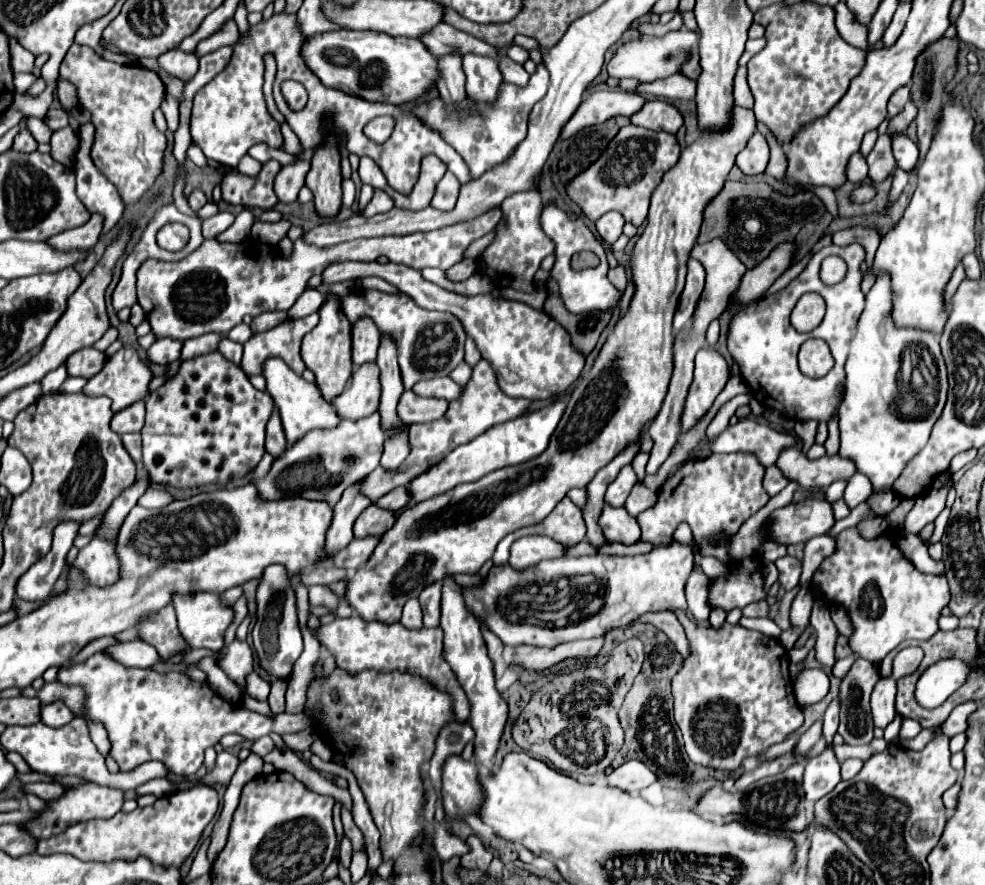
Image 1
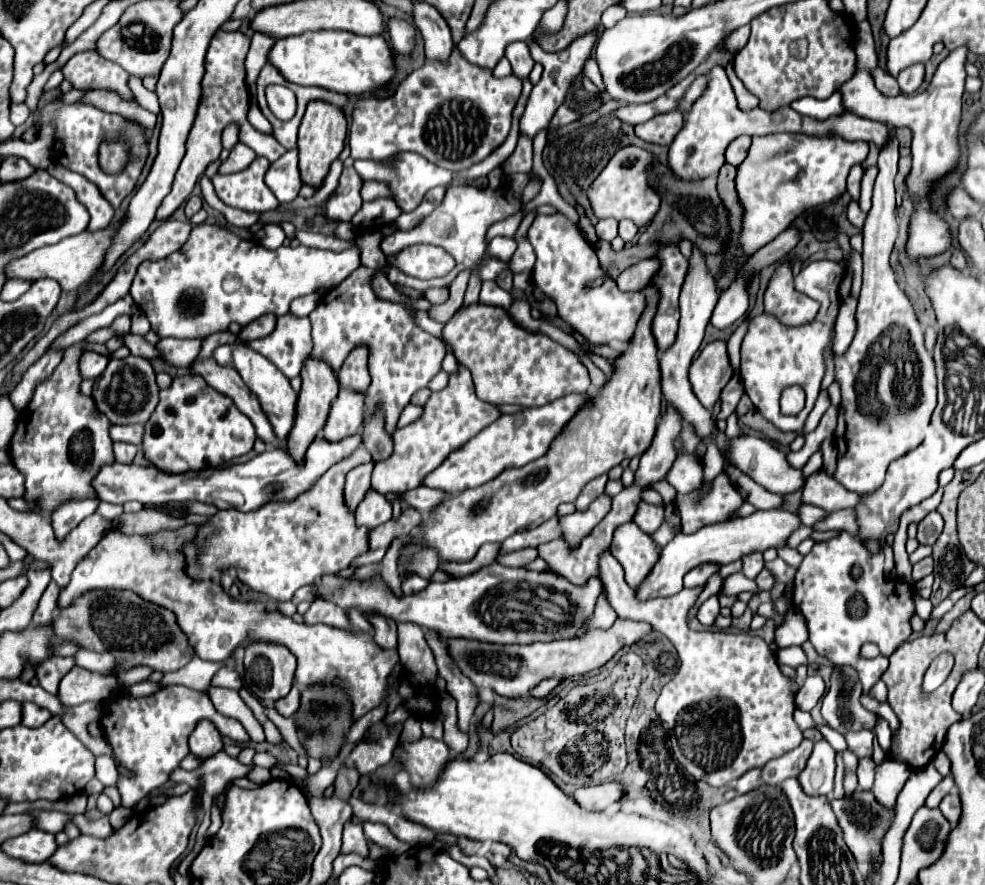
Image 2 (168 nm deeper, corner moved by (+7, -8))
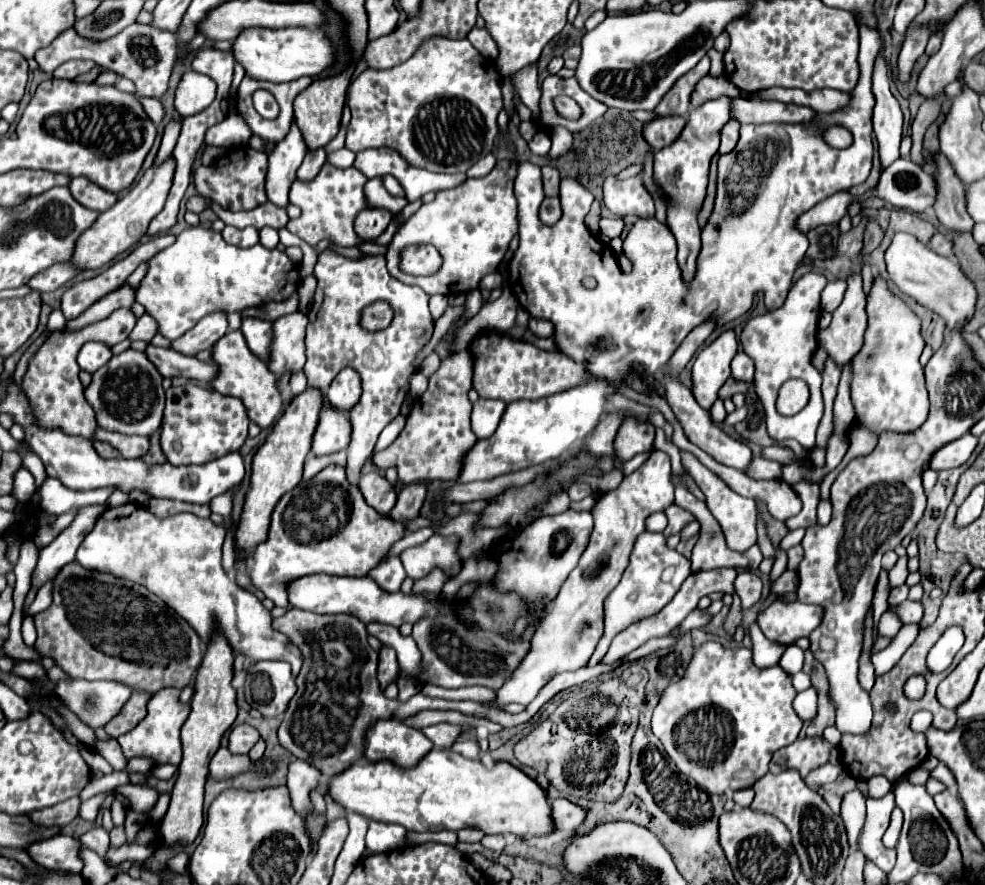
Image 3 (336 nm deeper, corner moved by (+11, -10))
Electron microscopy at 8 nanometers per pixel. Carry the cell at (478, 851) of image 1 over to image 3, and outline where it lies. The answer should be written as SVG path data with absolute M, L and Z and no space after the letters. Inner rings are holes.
M461 829L461 831L457 831L457 839L461 843L479 843L483 839L483 831L479 831L479 829Z

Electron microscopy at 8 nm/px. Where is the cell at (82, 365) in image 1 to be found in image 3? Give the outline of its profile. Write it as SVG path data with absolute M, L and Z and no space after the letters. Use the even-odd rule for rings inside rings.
M85 343L79 351L77 363L81 371L95 373L99 367L103 367L111 359L111 349L103 343Z

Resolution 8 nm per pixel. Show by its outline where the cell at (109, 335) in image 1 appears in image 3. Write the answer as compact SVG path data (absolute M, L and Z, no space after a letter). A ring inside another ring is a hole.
M145 313L145 315L137 321L135 329L131 331L129 341L147 341L147 343L149 343L155 333L157 333L157 323Z

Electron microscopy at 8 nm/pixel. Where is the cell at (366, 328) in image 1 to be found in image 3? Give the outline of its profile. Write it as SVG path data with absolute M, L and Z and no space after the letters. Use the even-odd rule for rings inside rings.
M345 367L345 371L339 371L337 377L333 379L327 391L327 399L337 409L349 411L357 403L359 397L361 397L361 379L355 375L351 367Z

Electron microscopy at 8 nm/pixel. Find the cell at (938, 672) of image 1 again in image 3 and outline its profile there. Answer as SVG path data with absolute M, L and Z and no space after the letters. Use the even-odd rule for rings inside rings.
M949 627L949 631L945 631L945 635L941 635L941 639L933 645L933 649L927 655L929 671L933 671L933 673L945 671L951 665L957 651L963 647L964 641L965 636L961 627Z

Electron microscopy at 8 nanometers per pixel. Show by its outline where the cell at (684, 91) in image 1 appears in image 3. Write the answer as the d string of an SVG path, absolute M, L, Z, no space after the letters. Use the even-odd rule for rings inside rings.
M537 131L535 137L531 139L529 147L531 147L531 151L537 153L537 155L547 155L549 149L551 149L551 137L549 137L547 133L543 133L543 131Z

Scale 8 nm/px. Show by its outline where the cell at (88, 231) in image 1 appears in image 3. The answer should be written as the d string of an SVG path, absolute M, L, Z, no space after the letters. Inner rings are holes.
M71 177L69 191L75 197L75 201L79 201L83 207L93 209L97 213L107 211L109 207L113 207L113 203L117 203L117 195L97 187L95 183L91 183L85 177Z

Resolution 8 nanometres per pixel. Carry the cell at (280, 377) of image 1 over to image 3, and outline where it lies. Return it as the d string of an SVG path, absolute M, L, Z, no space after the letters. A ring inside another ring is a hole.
M241 331L225 333L213 347L213 359L219 365L219 377L211 383L211 387L221 395L239 397L247 409L249 419L257 423L261 429L269 429L283 409L283 399L277 387L277 377L267 369L267 365L257 355L249 351L243 333Z

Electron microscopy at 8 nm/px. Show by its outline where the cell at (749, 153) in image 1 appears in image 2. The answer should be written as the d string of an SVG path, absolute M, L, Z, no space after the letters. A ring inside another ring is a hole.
M739 135L739 137L735 137L735 139L729 143L725 157L727 157L727 161L729 161L731 165L737 167L737 165L741 163L741 159L745 159L745 153L747 153L747 149L749 149L749 141L751 141L749 135Z

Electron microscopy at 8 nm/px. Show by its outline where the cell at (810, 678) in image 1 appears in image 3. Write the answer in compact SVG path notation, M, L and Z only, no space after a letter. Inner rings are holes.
M809 687L809 689L801 691L801 693L797 693L797 697L793 701L793 709L803 721L813 719L815 717L815 709L817 709L817 689Z

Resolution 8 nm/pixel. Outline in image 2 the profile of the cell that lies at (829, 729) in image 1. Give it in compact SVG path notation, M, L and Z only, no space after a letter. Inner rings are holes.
M817 741L807 767L799 775L799 783L809 795L829 795L835 777L835 749L825 741Z

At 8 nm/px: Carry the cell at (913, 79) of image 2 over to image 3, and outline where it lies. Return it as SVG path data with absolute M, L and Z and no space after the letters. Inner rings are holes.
M913 29L913 31L909 31L909 35L907 35L905 43L903 43L903 49L899 53L899 61L897 61L897 79L901 83L911 81L913 67L915 67L917 59L925 53L925 45L927 45L929 37L931 37L929 29Z

